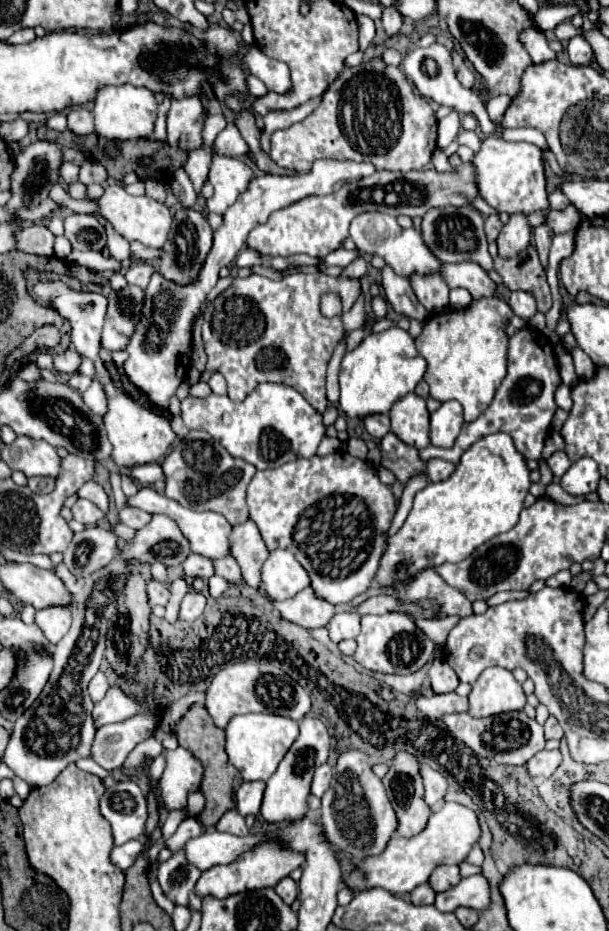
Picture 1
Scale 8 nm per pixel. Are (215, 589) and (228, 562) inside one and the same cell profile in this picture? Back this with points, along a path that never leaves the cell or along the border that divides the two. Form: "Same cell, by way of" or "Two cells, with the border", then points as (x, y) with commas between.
Two cells, with the border (215, 574), (217, 576), (223, 577), (224, 579), (227, 579), (228, 581), (238, 583), (239, 586)

